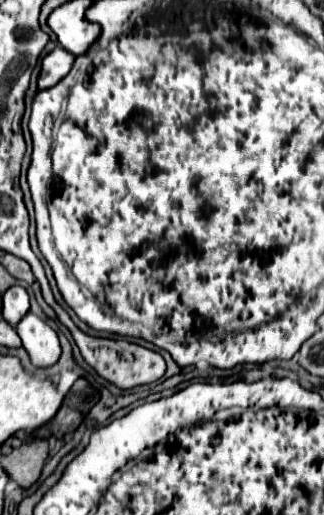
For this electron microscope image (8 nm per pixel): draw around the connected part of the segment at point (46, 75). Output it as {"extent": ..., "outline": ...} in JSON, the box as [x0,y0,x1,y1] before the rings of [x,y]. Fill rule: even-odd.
{"extent":[39,46,75,90],"outline":[[[57,46],[53,52],[49,52],[45,58],[43,58],[43,64],[41,64],[41,74],[39,74],[39,90],[45,90],[45,88],[51,88],[55,86],[61,78],[65,78],[71,70],[71,64],[73,64],[75,56],[69,54],[67,50],[63,50],[61,46]]]}

